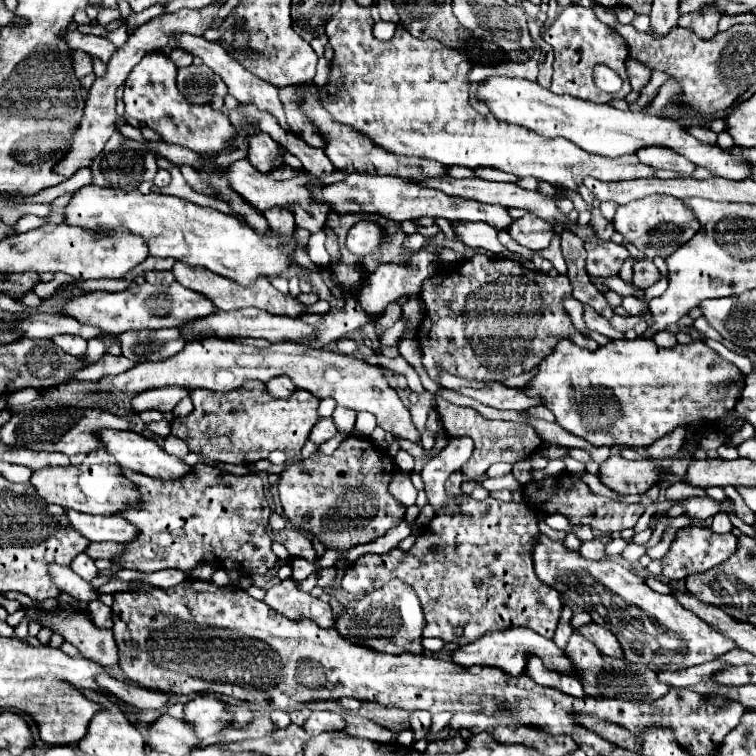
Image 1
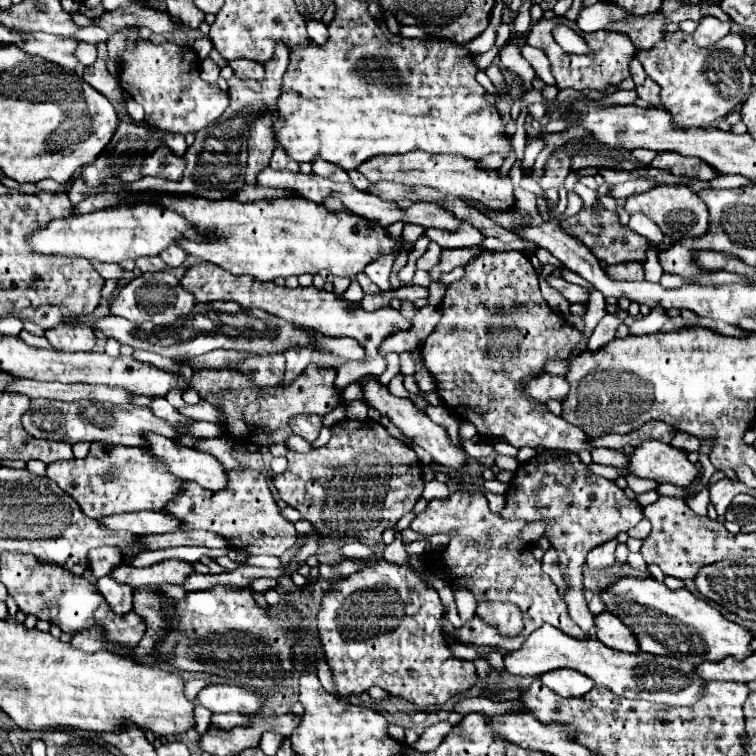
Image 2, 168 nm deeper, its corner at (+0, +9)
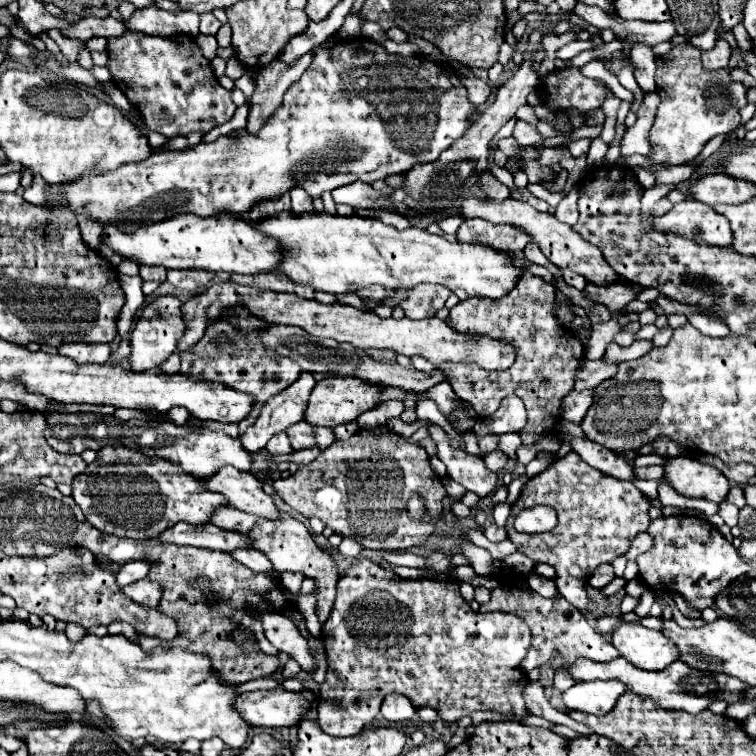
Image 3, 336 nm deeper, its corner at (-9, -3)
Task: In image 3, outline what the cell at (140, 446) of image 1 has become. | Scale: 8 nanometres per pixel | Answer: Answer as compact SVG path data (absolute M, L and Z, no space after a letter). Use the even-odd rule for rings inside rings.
M233 466L221 468L215 476L205 480L205 486L213 492L223 494L229 504L241 512L249 512L261 518L279 518L279 508L269 494L265 494L261 480L251 472L239 472Z

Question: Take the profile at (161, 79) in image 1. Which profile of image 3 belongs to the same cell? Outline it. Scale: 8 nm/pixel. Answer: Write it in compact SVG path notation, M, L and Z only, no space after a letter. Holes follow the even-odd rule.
M127 30L123 36L109 40L107 56L109 56L107 68L111 72L113 84L129 98L129 102L139 112L139 116L147 124L147 128L155 130L167 138L183 136L183 134L189 134L195 130L209 132L211 128L227 122L237 108L231 100L231 94L217 82L211 62L201 54L201 48L197 46L193 36L187 36L187 34L143 36L143 32Z

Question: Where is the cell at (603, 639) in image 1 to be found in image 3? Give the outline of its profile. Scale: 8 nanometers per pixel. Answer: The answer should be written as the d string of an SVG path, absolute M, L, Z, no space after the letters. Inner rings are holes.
M623 622L611 636L611 644L631 664L643 670L663 670L679 660L679 650L663 632L649 630L639 622Z

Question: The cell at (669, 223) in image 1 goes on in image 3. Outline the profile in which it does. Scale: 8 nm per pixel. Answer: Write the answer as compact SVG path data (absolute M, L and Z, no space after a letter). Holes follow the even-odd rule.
M691 198L675 204L669 214L655 218L655 228L663 232L675 232L689 240L703 240L711 246L731 246L733 238L725 216Z

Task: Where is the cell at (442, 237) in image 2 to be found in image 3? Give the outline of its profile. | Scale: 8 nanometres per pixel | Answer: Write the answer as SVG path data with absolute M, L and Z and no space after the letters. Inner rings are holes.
M479 218L465 220L461 228L457 230L457 240L459 242L479 242L499 252L511 252L511 254L521 254L529 244L529 236L523 230L511 224L499 226L487 220L479 220Z

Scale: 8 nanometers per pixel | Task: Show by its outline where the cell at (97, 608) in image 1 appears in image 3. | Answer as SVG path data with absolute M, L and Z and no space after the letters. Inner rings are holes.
M143 578L143 580L135 582L135 584L123 586L123 592L125 592L131 600L135 600L137 604L143 604L143 606L147 606L147 608L157 608L157 604L159 604L159 600L161 600L161 596L163 596L163 590L159 588L159 584L147 580L147 578Z

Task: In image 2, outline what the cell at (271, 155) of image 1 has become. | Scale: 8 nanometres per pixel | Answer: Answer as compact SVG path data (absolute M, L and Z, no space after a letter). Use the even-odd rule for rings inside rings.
M276 146L276 150L274 150L274 154L272 154L270 166L276 168L276 170L294 170L294 172L298 170L298 162L290 160L290 158L286 156L286 152L282 152L282 148L278 148L278 146Z

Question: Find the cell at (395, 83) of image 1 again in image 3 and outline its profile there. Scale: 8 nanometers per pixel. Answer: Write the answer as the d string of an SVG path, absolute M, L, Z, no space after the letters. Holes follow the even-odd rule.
M351 40L345 44L337 44L331 50L323 50L319 48L313 56L311 66L303 72L303 76L291 84L291 88L285 92L283 104L279 106L279 112L275 112L275 116L271 116L271 120L267 120L263 124L263 128L257 134L251 134L247 130L241 132L233 132L227 136L219 136L215 142L199 142L193 148L185 148L185 150L163 150L163 152L153 152L147 160L141 162L131 162L131 164L121 164L119 168L115 168L115 172L91 172L91 176L87 176L87 172L75 180L75 184L61 184L61 186L51 186L51 194L59 196L63 192L63 200L53 204L53 206L61 206L67 208L75 214L83 214L89 220L101 222L103 226L107 224L121 224L121 222L139 222L139 224L153 224L155 220L167 220L171 216L177 216L179 212L191 212L197 216L213 216L219 212L233 212L233 214L247 214L255 204L265 202L265 200L275 200L279 196L283 196L285 192L289 192L295 186L301 186L311 198L319 198L323 192L331 192L339 186L351 184L355 180L373 184L375 180L393 176L393 174L401 174L407 172L409 168L413 168L415 164L425 164L425 162L435 162L439 152L447 150L459 136L463 136L463 132L469 128L469 114L475 112L475 106L467 100L467 92L461 84L461 78L457 76L457 72L453 68L447 70L447 64L439 64L439 62L431 62L425 56L415 56L415 58L405 58L399 54L389 54L381 44L371 42L371 40Z

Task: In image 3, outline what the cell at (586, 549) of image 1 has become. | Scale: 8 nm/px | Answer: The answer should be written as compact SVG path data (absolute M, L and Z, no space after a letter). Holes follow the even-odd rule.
M601 564L601 566L593 572L593 576L589 578L589 586L593 586L593 588L603 588L603 586L607 586L613 578L615 578L613 566L611 566L611 564Z

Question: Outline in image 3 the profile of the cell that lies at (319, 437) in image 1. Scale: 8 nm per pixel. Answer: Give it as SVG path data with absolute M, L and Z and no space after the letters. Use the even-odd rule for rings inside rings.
M297 422L293 426L287 428L287 436L291 442L293 450L303 450L303 448L311 448L315 446L315 438L313 438L313 426L307 422Z

